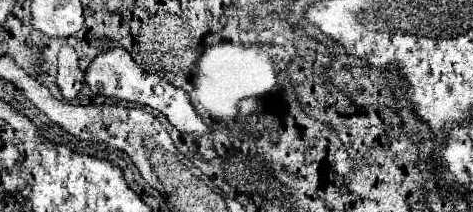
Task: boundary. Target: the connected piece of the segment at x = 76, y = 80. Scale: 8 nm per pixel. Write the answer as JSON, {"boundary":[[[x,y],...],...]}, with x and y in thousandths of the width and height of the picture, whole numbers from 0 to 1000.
{"boundary":[[[133,212],[125,241],[121,401],[125,401],[137,467],[154,467],[171,429],[171,410],[180,401],[175,335],[167,325],[167,297],[163,297],[163,250],[150,212]]]}

